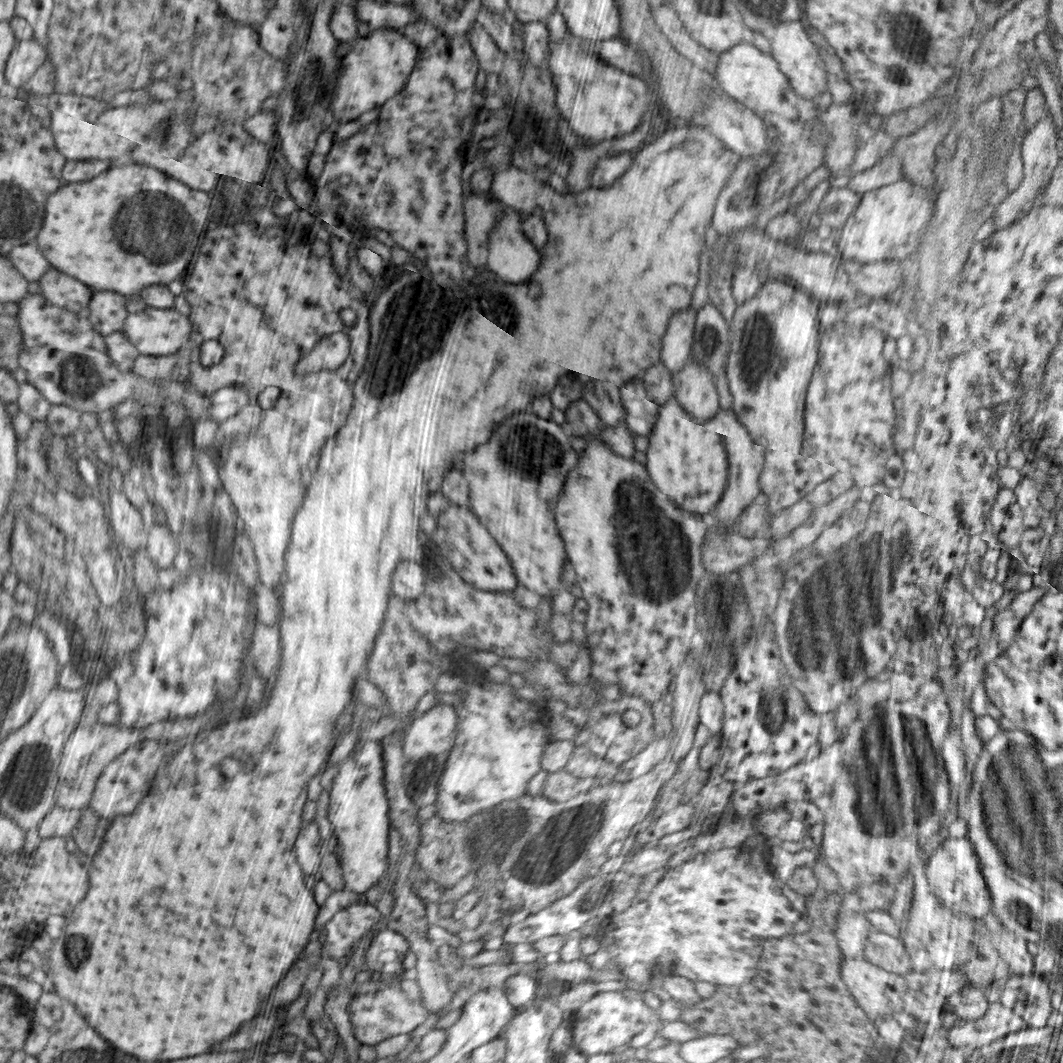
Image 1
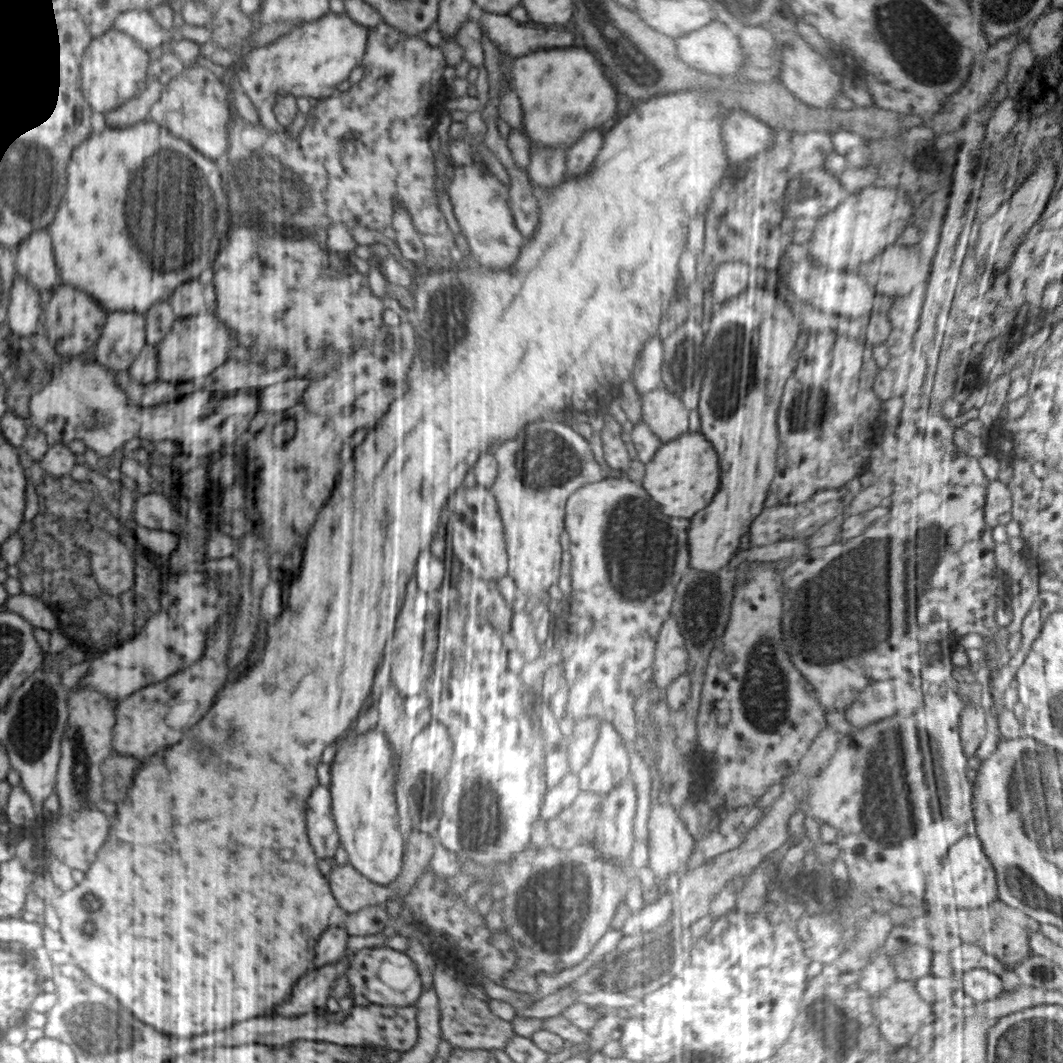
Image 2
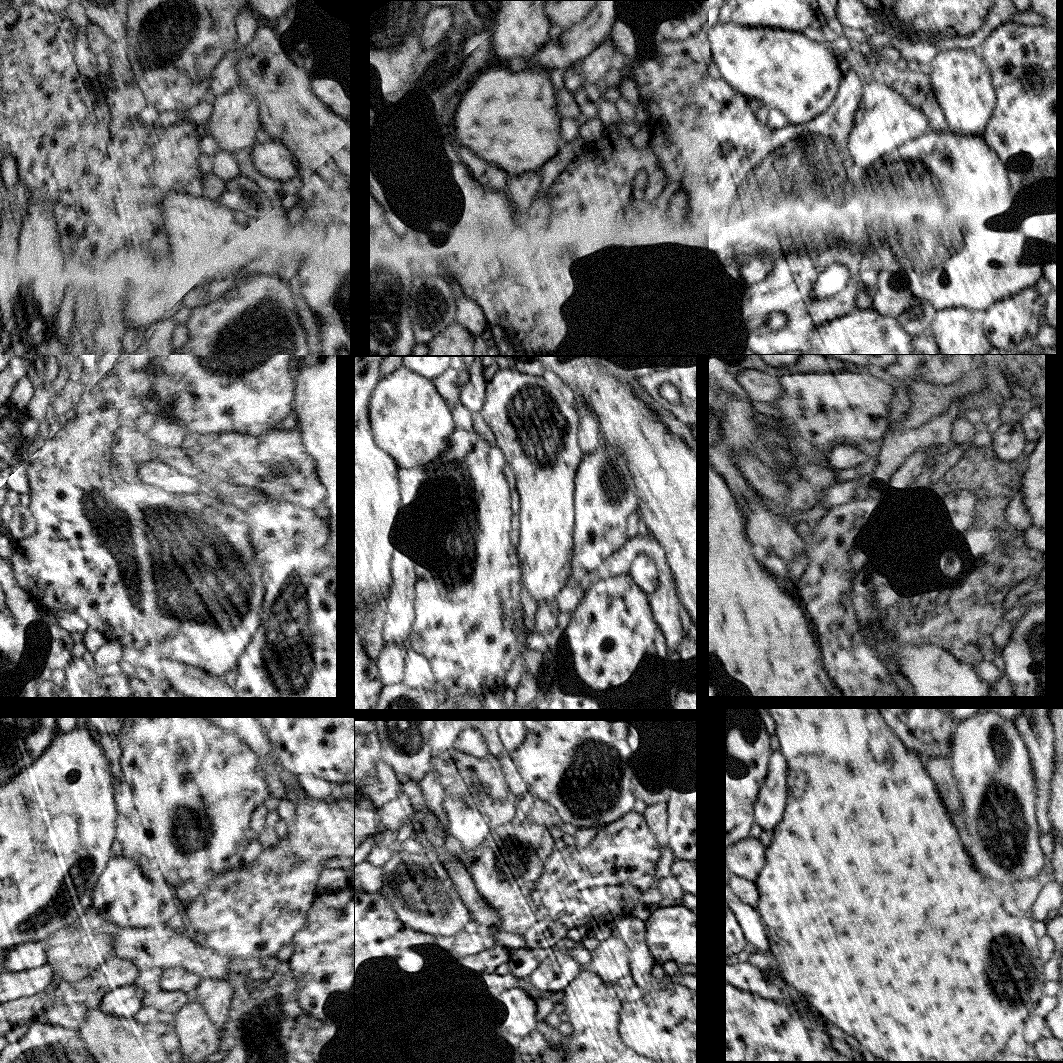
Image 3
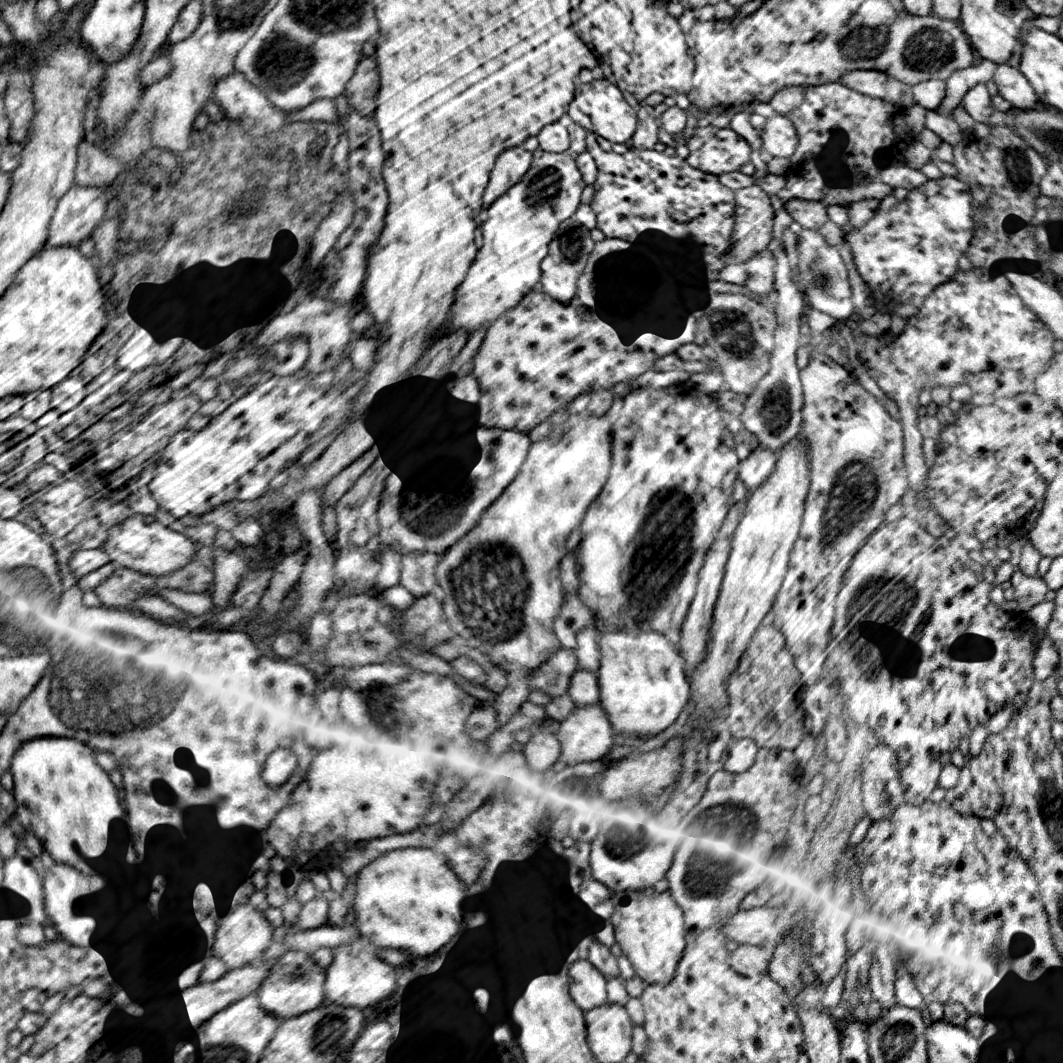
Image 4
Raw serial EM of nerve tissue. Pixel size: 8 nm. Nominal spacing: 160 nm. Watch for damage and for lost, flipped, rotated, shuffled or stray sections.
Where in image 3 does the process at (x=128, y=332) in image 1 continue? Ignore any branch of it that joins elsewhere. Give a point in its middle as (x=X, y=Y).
(x=869, y=345)

